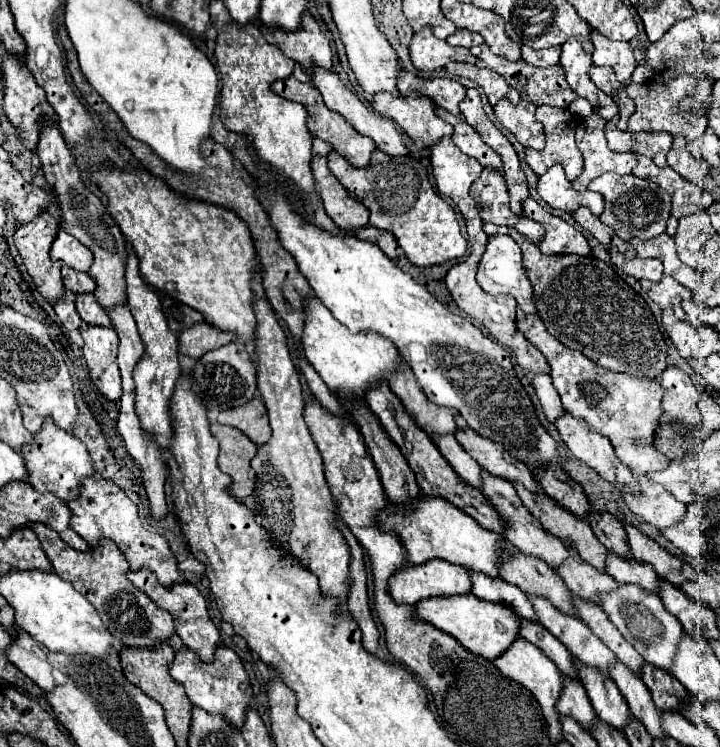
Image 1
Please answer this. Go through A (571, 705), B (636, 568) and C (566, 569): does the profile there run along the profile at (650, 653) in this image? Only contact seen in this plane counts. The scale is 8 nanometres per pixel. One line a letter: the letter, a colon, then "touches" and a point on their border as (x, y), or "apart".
A: apart
B: touches (639, 586)
C: touches (606, 591)

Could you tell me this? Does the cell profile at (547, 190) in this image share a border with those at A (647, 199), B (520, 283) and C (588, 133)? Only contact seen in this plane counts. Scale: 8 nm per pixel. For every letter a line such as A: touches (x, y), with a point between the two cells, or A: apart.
A: touches (601, 196)
B: apart
C: touches (577, 190)

